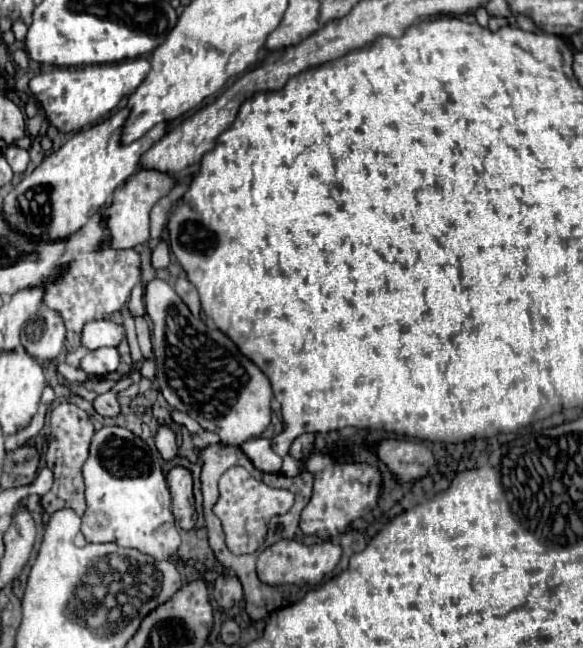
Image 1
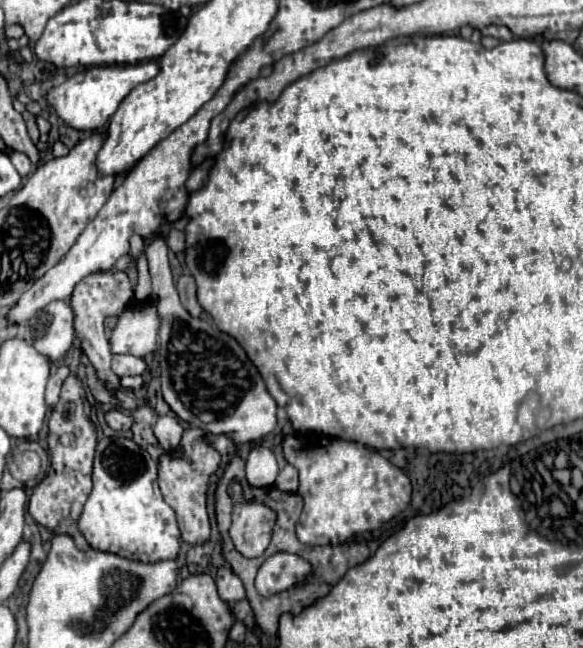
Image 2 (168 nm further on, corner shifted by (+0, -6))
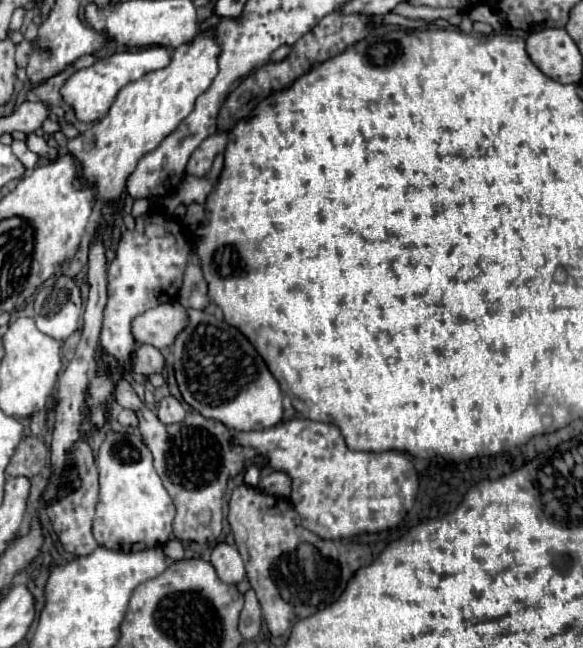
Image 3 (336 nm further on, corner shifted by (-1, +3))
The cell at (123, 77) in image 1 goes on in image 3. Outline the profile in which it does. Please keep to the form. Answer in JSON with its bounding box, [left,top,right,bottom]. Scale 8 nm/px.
[61,46,171,122]

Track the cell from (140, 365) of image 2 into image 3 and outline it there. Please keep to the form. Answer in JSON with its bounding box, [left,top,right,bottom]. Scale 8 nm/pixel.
[131,346,163,374]

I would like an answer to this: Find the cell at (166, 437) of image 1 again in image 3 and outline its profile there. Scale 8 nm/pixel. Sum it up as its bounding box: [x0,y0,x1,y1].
[157,396,185,424]

